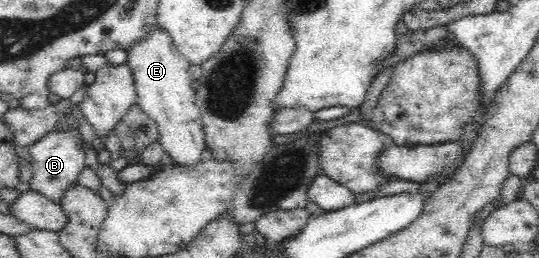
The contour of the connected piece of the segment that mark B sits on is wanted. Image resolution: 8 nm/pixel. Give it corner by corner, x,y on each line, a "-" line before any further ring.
68,129
62,133
54,131
42,136
38,142
28,146
28,154
32,154
33,177
31,186
32,191
43,194
46,198
59,203
63,191
67,187
76,186
77,178
82,169
86,167
86,154
80,151
78,142
81,140
81,134
74,129

